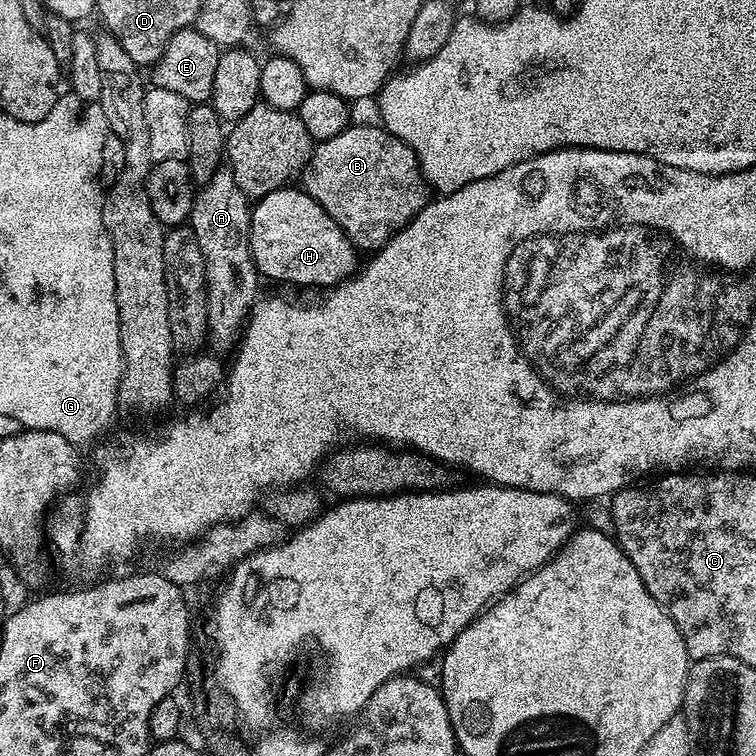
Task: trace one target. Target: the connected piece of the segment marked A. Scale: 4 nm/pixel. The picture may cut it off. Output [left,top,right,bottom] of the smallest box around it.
[190,166,258,353]

